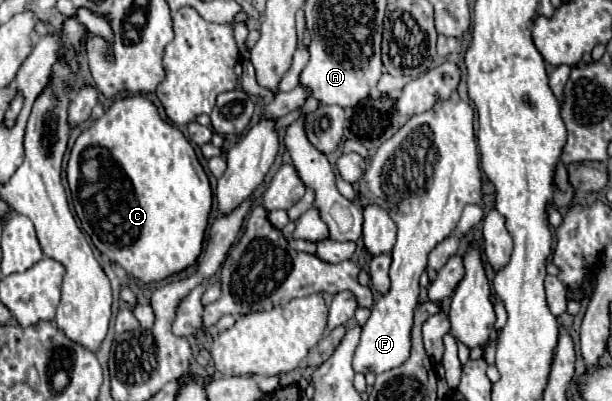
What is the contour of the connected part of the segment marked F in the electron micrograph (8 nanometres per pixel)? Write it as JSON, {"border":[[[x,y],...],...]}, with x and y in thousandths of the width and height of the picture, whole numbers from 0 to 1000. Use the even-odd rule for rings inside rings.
{"border":[[[748,237],[716,252],[706,272],[686,287],[673,287],[631,357],[621,362],[621,372],[608,392],[595,441],[588,446],[585,501],[592,516],[598,516],[598,506],[618,506],[621,516],[631,516],[650,561],[650,596],[641,621],[641,666],[637,666],[641,716],[627,741],[621,741],[611,756],[608,786],[592,815],[592,840],[582,865],[578,910],[575,910],[582,930],[605,925],[618,935],[634,920],[654,915],[670,890],[673,786],[683,761],[683,731],[686,731],[683,691],[696,671],[699,631],[745,571],[755,521],[768,506],[788,511],[784,446],[788,446],[788,431],[784,431],[784,406],[781,406],[781,367],[775,347],[775,277]]]}

